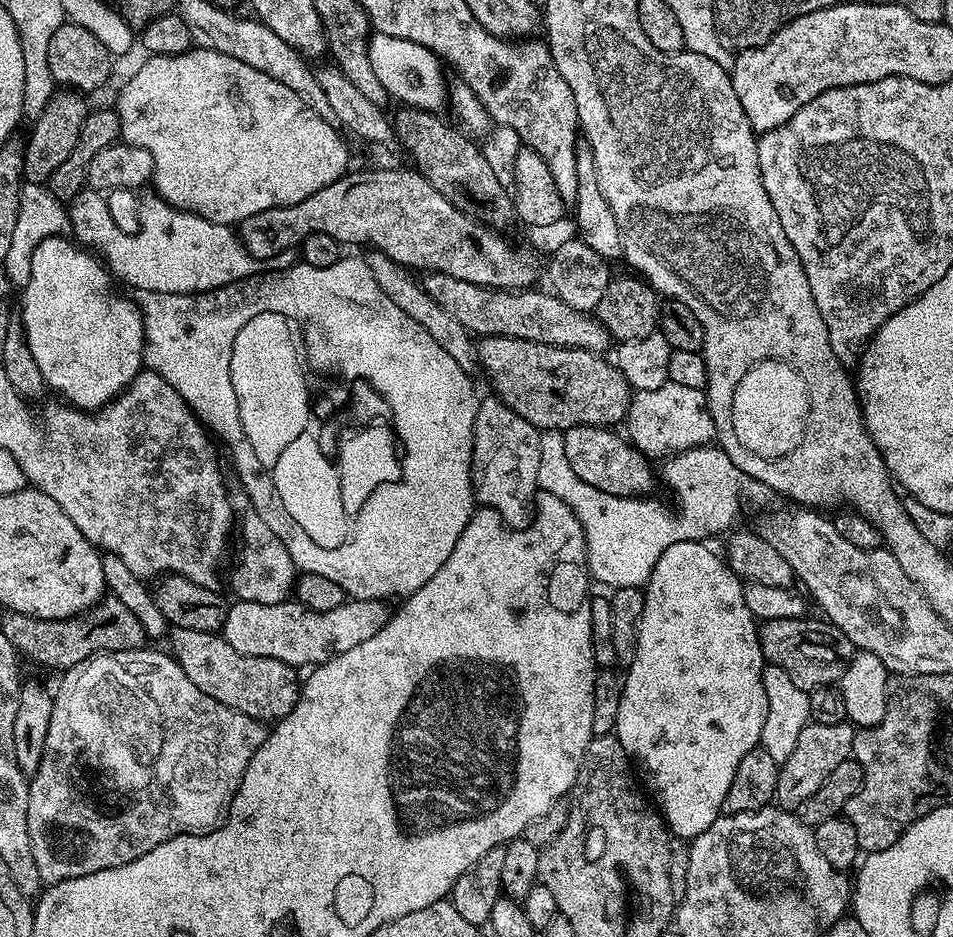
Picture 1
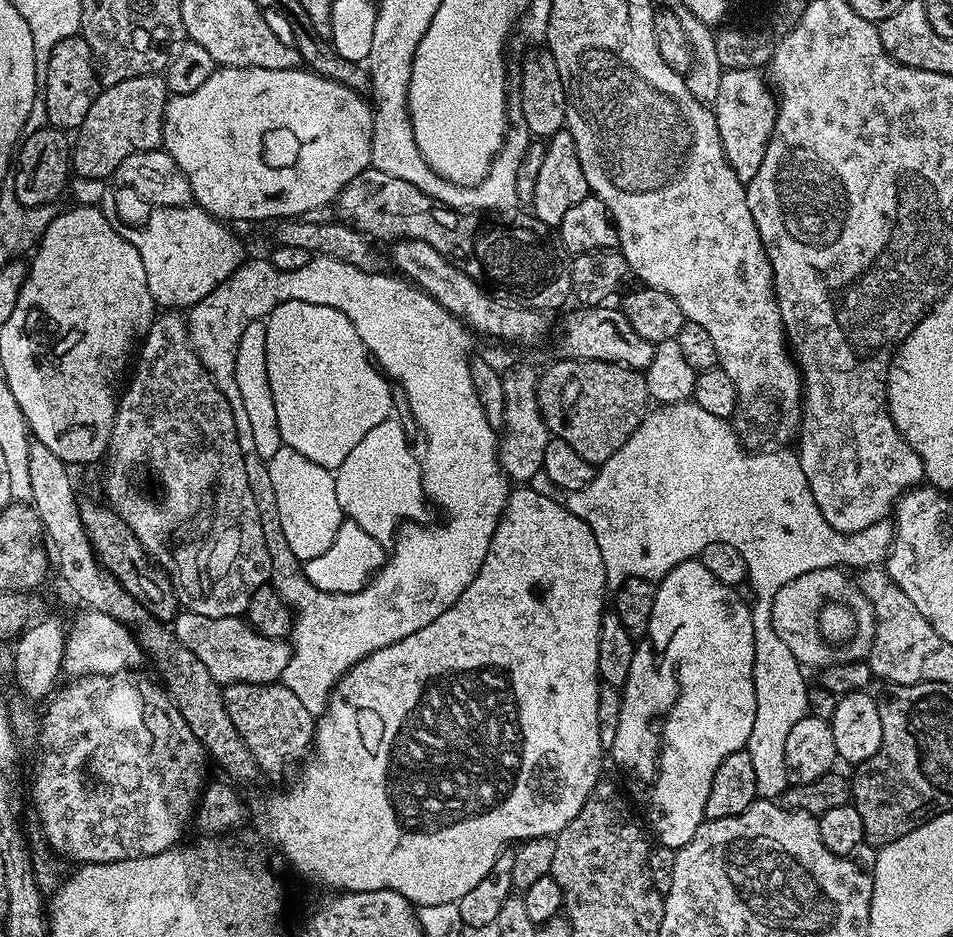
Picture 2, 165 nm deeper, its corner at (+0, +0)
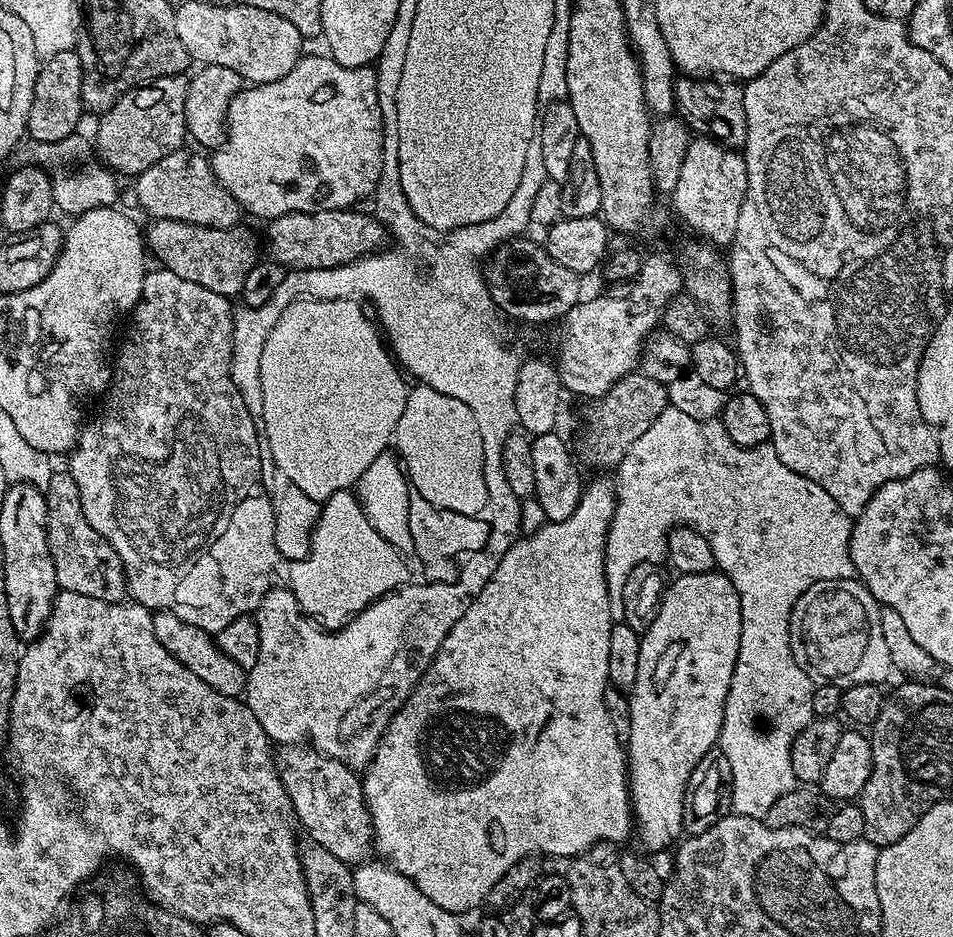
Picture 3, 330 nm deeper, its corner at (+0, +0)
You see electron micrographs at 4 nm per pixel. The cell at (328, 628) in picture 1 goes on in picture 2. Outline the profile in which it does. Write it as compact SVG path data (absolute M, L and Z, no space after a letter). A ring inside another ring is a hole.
M184 610L177 615L174 621L176 637L182 644L194 654L198 654L198 662L210 670L210 678L214 678L217 684L227 686L229 684L274 684L283 677L286 666L292 657L292 646L287 639L266 638L258 634L248 625L247 619L239 616L227 616L226 618L206 618L202 614Z

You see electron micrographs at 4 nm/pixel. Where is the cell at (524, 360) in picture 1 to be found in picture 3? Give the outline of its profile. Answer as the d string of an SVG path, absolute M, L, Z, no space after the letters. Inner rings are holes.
M637 370L629 376L623 376L612 389L595 397L589 404L592 405L584 412L588 425L580 441L574 444L575 455L585 469L615 470L619 468L626 450L630 450L630 446L634 446L634 442L638 442L638 438L642 438L643 432L653 424L654 418L658 418L658 414L669 407L668 389L654 382L654 378L646 378L643 371Z

